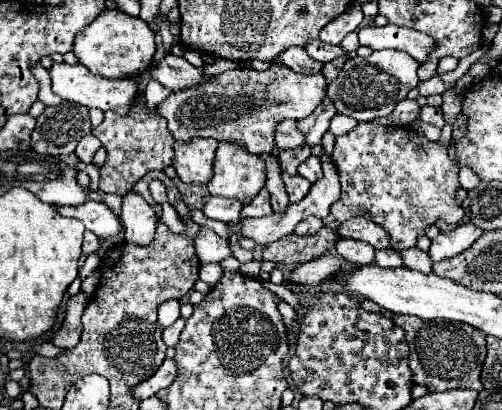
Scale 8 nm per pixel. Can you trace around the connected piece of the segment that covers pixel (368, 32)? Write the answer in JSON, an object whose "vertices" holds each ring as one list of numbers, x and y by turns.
{"vertices":[[388,24,384,28,364,26,358,32,358,36,362,46,370,46,372,50,384,50,384,48,404,50,420,64,424,64,436,50,436,40,430,38,428,34,422,34,414,28,398,28,394,24]]}

